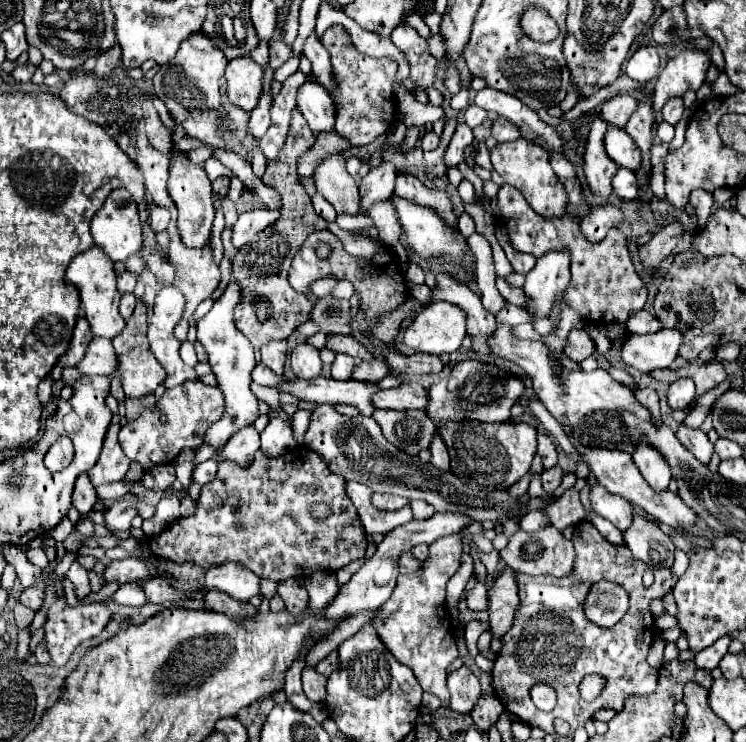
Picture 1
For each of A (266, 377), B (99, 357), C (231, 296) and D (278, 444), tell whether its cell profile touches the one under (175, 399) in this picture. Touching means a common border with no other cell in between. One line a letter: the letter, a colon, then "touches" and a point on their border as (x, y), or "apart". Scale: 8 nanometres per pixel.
A: apart
B: apart
C: touches (219, 418)
D: apart

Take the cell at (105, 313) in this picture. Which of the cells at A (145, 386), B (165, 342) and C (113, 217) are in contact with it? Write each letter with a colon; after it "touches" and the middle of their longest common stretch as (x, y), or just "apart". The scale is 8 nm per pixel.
A: touches (120, 331)
B: apart
C: touches (104, 251)

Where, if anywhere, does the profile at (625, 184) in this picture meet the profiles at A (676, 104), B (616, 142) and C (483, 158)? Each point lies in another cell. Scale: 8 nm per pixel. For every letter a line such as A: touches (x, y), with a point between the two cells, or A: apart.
A: apart
B: touches (627, 167)
C: apart

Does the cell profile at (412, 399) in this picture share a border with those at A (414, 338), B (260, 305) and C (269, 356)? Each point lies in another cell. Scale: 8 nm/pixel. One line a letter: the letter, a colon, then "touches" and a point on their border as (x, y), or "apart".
A: apart
B: apart
C: apart

